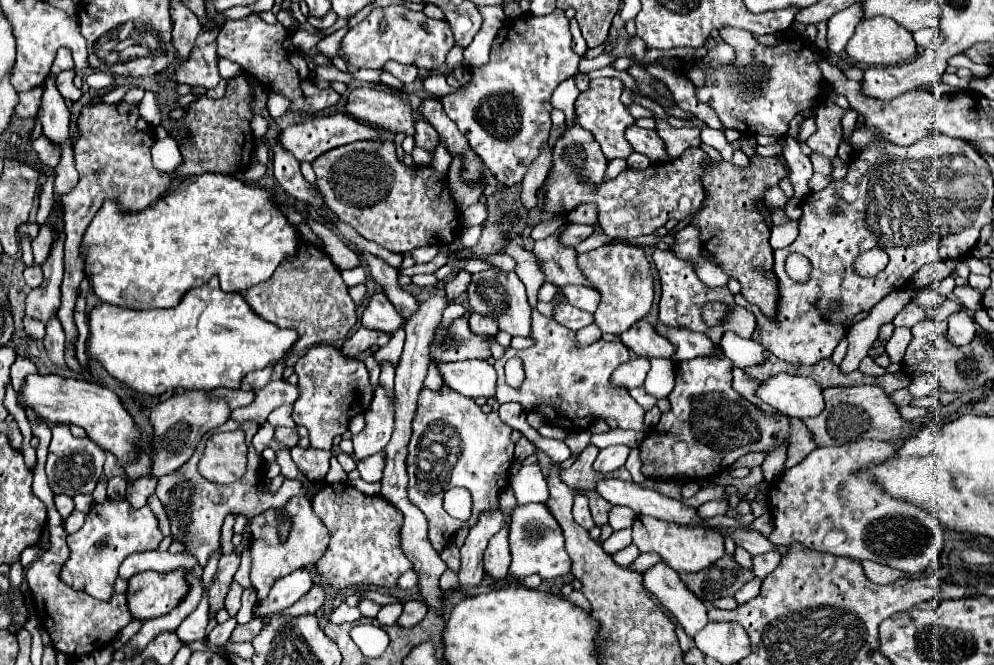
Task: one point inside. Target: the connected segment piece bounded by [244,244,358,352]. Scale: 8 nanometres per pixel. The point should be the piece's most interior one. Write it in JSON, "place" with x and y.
{"place":[306,293]}

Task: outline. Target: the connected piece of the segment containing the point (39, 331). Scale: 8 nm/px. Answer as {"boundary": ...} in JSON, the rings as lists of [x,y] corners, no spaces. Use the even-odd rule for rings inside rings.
{"boundary":[[[24,318],[24,326],[26,326],[26,334],[34,340],[40,340],[44,336],[44,324],[40,320],[34,320],[34,318]]]}

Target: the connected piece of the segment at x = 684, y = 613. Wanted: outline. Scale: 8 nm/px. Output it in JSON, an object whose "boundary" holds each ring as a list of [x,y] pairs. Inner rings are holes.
{"boundary":[[[664,562],[644,572],[644,586],[664,608],[674,614],[690,638],[706,626],[706,606],[682,584],[678,572],[668,568]]]}

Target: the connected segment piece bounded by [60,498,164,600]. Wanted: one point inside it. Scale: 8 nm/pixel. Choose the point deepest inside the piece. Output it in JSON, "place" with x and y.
{"place":[112,530]}

